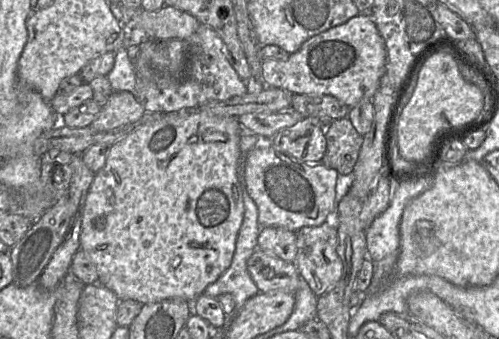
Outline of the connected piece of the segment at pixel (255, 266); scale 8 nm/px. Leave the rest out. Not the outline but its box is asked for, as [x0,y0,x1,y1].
[247,248,299,293]

